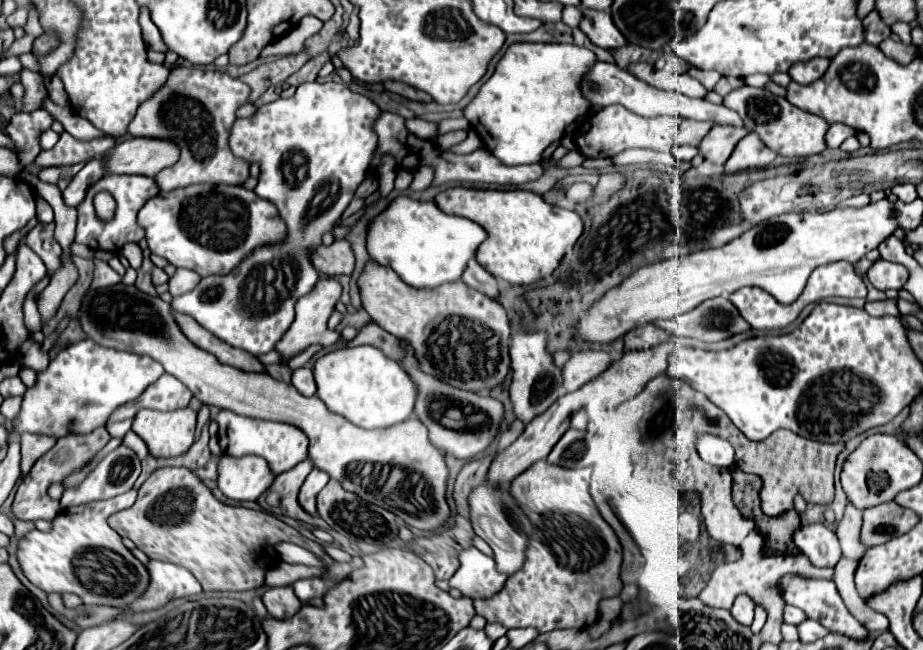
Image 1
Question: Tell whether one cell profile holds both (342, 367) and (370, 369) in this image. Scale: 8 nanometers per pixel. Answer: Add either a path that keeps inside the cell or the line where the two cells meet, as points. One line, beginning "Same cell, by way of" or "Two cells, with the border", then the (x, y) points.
Same cell, by way of (356, 372)

